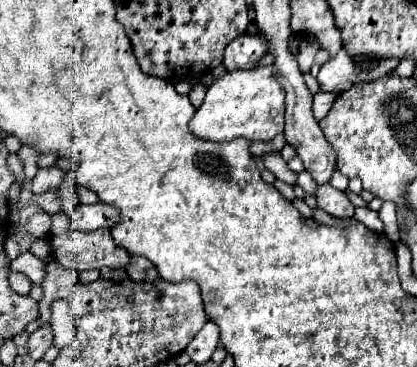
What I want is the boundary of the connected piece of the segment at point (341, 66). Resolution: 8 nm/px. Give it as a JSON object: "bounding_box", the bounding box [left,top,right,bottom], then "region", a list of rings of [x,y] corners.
{"bounding_box":[317,48,401,93],"region":[[[342,48],[335,57],[331,57],[325,65],[321,67],[319,75],[317,75],[317,83],[321,87],[321,91],[329,91],[329,93],[341,93],[345,89],[349,89],[355,83],[363,83],[363,81],[373,81],[377,77],[387,75],[389,71],[393,71],[397,65],[401,63],[401,59],[387,59],[383,63],[379,63],[373,71],[363,73],[355,67],[353,59],[348,55],[346,50]]]}

